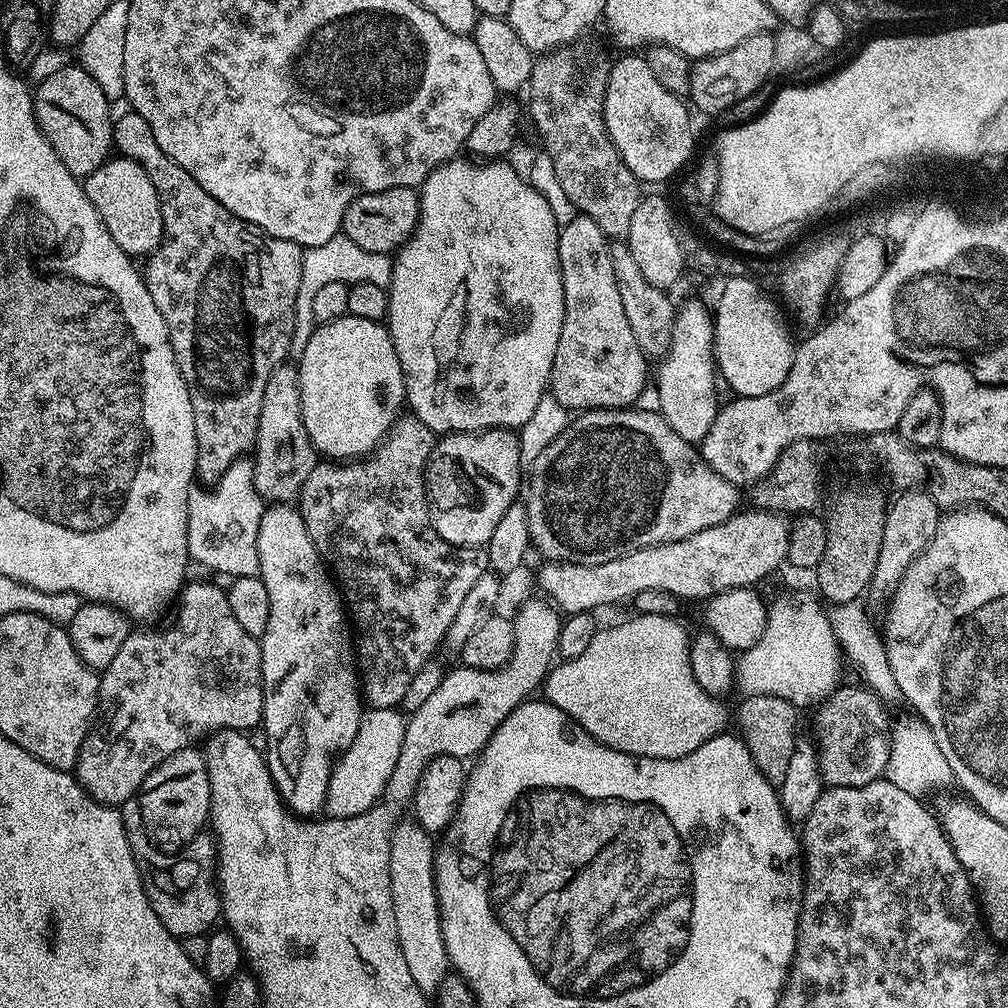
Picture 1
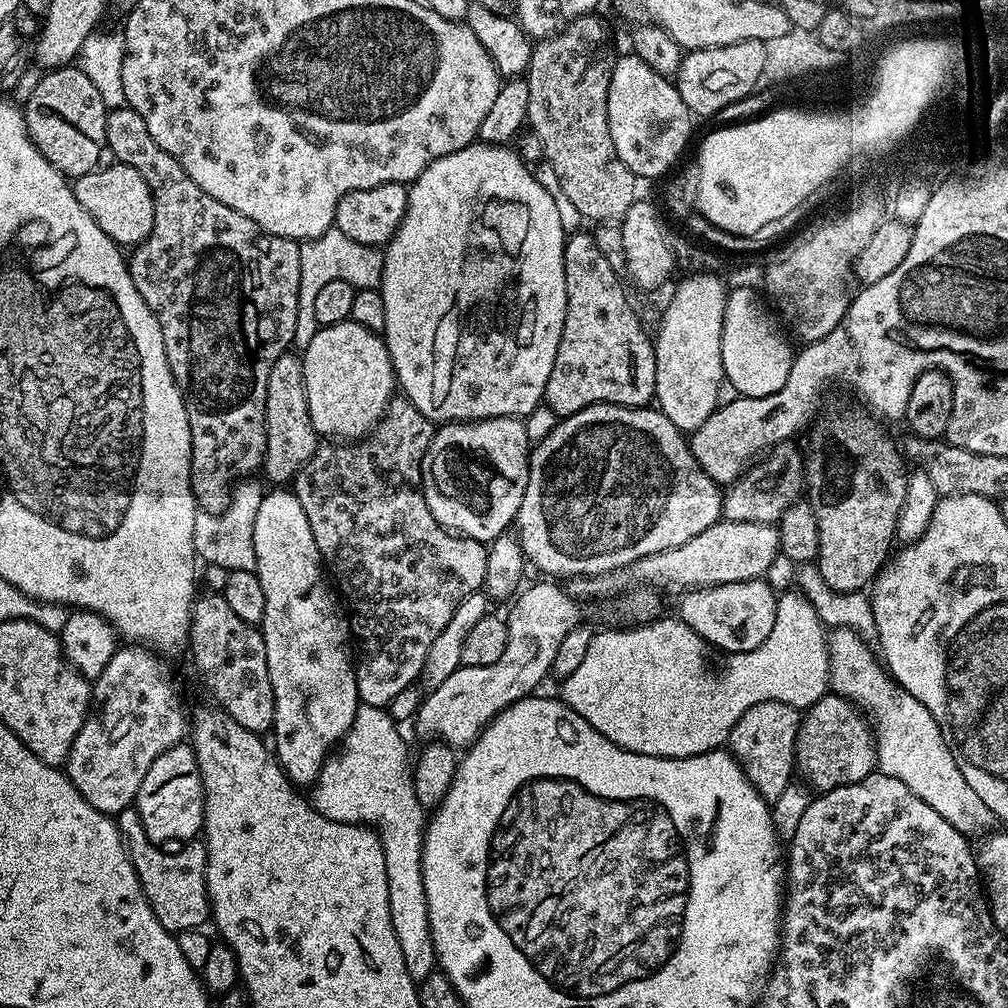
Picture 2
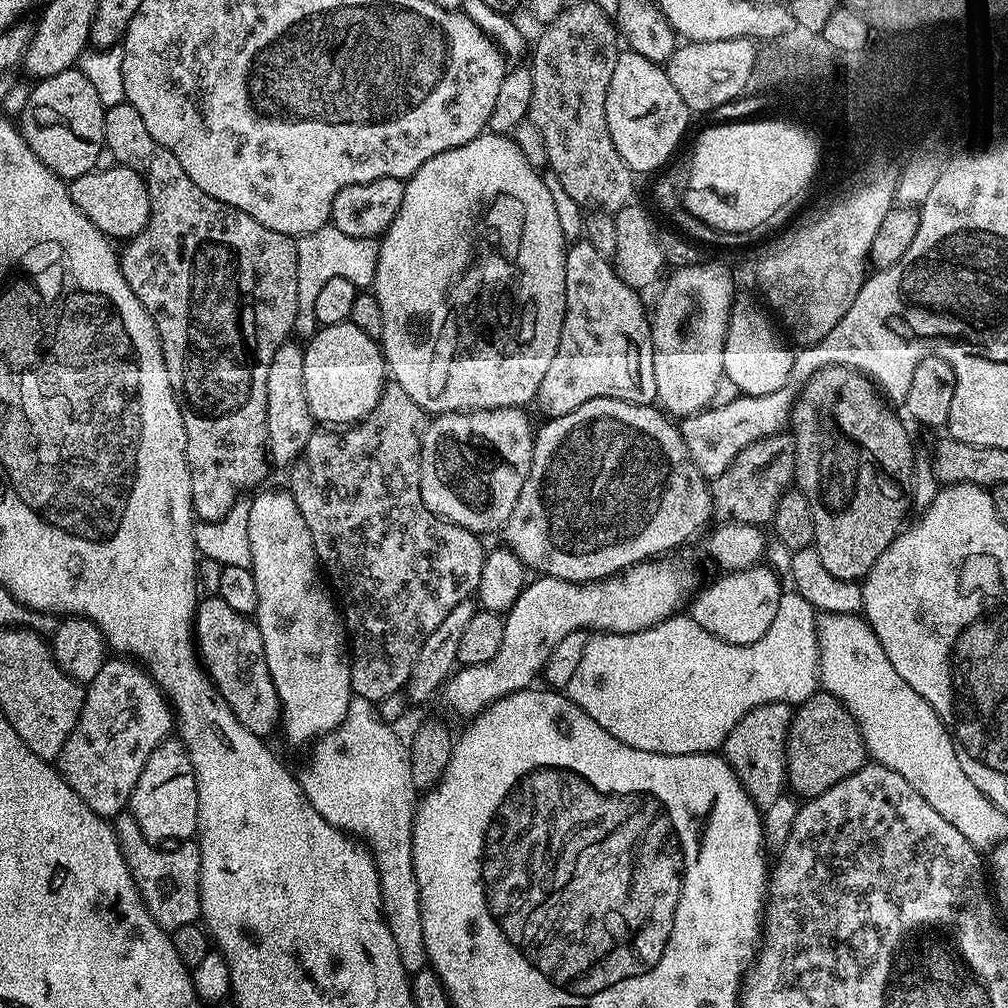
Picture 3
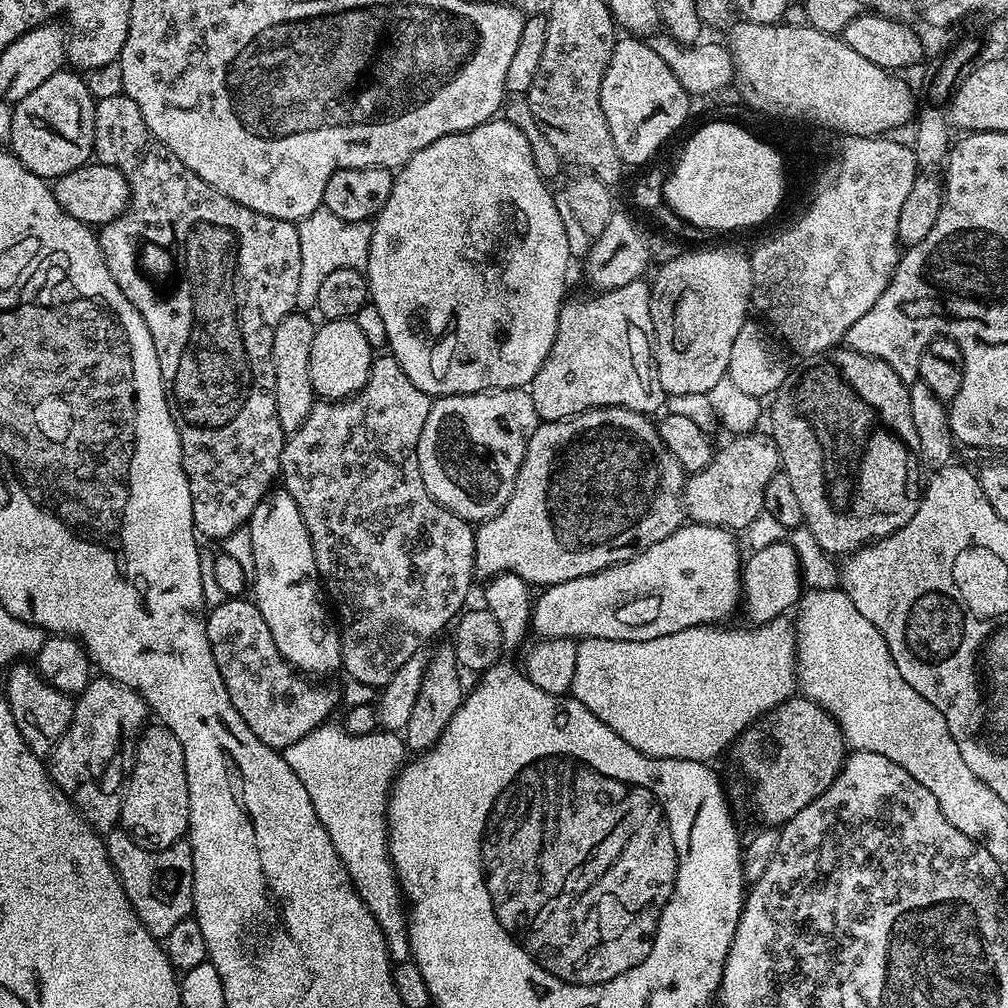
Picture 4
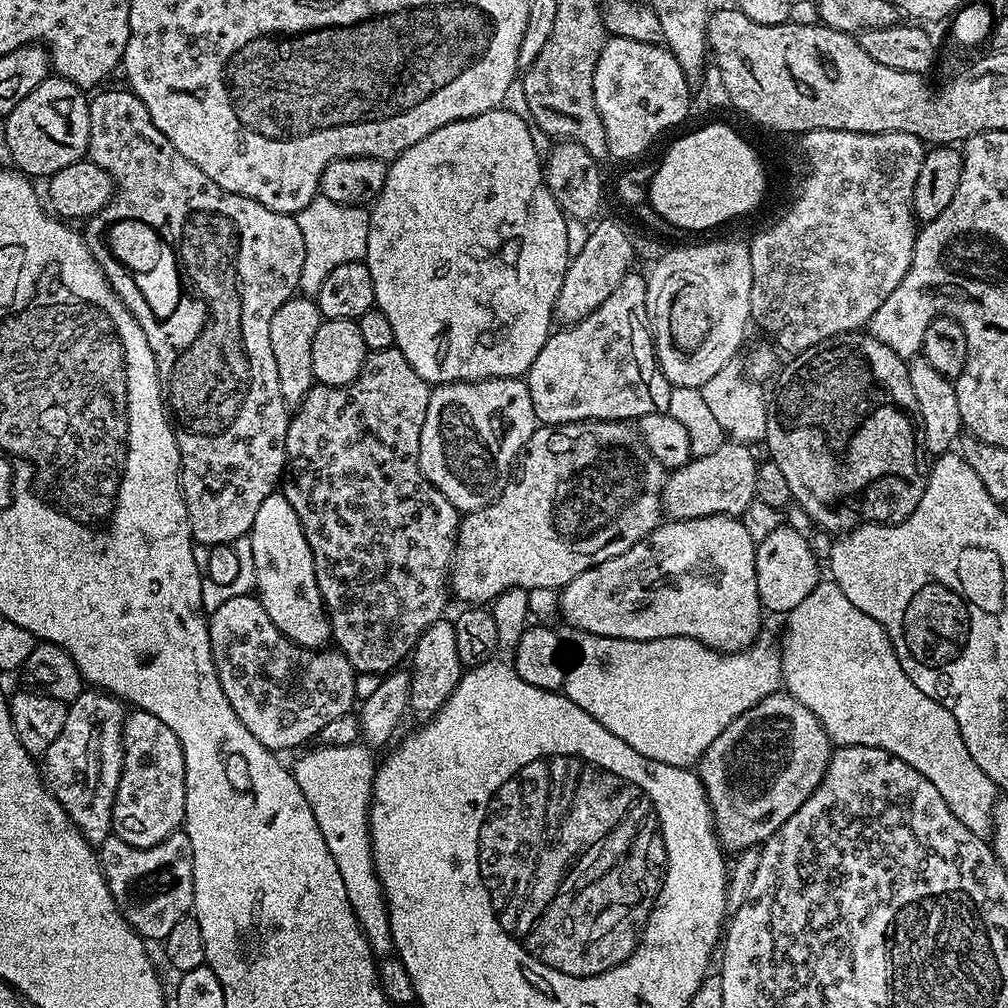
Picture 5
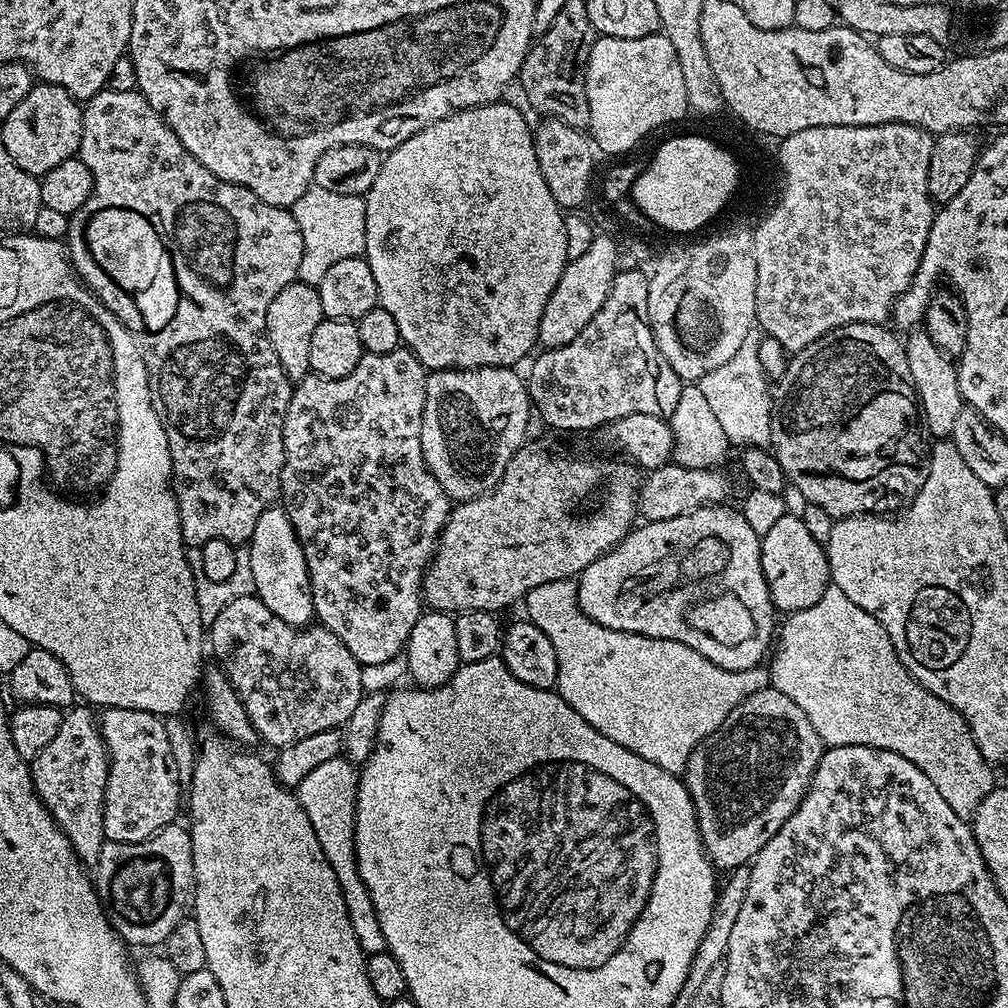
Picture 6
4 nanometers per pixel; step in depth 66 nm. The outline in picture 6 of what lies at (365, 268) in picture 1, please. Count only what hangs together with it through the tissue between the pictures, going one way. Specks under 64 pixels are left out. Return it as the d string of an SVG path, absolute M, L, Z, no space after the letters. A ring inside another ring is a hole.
M310 186L306 194L302 194L302 198L298 198L298 202L292 204L290 211L298 222L298 230L302 230L304 257L299 279L303 283L319 286L322 278L326 278L326 270L330 270L334 262L342 262L342 258L364 256L366 246L364 196L334 194L334 190Z

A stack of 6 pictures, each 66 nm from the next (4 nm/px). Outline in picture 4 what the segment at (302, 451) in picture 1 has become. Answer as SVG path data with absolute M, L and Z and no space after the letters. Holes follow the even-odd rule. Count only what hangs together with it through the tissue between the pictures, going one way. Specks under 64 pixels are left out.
M294 310L274 330L272 365L274 366L274 402L278 406L278 422L285 434L291 434L306 422L313 404L318 397L310 382L310 346L314 346L317 325L312 324L311 315Z

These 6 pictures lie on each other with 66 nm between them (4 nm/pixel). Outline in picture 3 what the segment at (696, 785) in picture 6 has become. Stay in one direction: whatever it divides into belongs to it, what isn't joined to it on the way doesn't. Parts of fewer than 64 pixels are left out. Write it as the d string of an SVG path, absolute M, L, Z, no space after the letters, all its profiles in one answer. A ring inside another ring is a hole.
M820 690L816 695L793 711L792 722L787 737L787 775L786 784L800 795L800 798L811 798L830 790L842 778L854 774L866 762L864 739L860 736L856 723L846 709L827 692Z

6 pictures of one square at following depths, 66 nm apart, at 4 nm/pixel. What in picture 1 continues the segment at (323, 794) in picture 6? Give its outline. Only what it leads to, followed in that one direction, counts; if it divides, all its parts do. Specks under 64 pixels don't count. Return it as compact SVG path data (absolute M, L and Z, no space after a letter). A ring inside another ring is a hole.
M369 707L361 715L360 729L354 742L339 757L332 770L326 805L329 817L345 820L381 803L390 774L394 774L394 762L398 762L398 754L402 750L405 723L405 713L399 707ZM401 822L396 825L392 835L390 854L394 923L398 926L398 943L402 946L402 955L406 957L410 975L414 977L414 982L418 982L418 990L425 994L439 992L440 985L450 974L440 921L440 903L436 893L437 849L432 848L432 840L433 837L421 824Z

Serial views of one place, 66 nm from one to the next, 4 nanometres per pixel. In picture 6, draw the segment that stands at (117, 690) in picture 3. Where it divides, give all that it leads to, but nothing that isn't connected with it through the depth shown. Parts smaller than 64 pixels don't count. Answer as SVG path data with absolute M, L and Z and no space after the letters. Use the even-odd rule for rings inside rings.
M88 706L76 707L64 712L58 734L54 734L42 754L31 760L30 767L38 798L66 834L76 856L82 862L94 862L106 843L102 814L108 781L108 751L100 736L97 713Z

